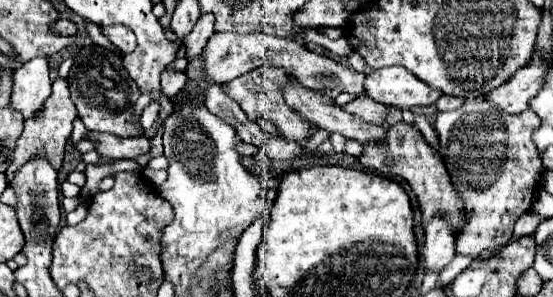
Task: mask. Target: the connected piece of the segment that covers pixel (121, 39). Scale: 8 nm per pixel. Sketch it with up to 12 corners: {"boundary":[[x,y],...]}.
{"boundary":[[123,24],[103,26],[113,46],[123,54],[135,50],[135,34]]}

